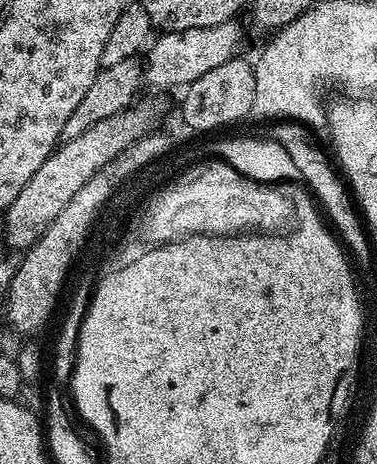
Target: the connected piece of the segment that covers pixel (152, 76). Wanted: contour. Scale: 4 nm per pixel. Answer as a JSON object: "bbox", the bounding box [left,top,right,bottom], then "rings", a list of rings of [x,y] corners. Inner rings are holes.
{"bbox":[144,21,242,90],"rings":[[[241,21],[216,24],[212,28],[184,28],[184,32],[162,32],[149,43],[144,54],[144,82],[158,90],[185,88],[200,80],[204,72],[239,57],[242,46]]]}

